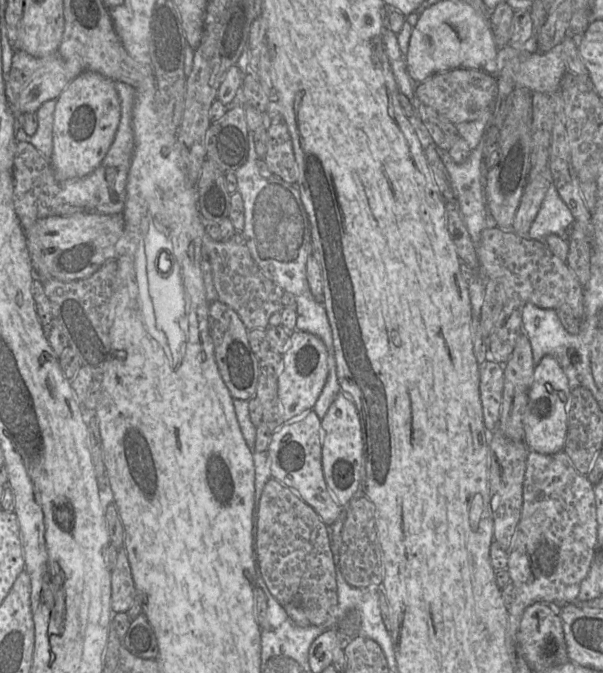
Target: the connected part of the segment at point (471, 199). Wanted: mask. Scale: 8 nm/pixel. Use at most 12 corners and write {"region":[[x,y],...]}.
{"region":[[485,128],[467,160],[437,152],[475,246],[487,228],[481,162]]}

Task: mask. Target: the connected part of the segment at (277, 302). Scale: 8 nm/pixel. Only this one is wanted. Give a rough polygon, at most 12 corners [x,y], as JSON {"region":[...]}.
{"region":[[242,234],[202,249],[218,300],[247,330],[269,327],[284,290],[262,272]]}

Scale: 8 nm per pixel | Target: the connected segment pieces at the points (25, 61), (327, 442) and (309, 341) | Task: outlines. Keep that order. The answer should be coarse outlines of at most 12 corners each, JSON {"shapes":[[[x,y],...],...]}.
{"shapes":[[[15,51],[5,95],[36,113],[84,71],[57,52]],[[340,391],[321,419],[324,478],[346,507],[359,488],[363,439]],[[290,333],[278,377],[285,422],[313,409],[328,376],[318,336]]]}

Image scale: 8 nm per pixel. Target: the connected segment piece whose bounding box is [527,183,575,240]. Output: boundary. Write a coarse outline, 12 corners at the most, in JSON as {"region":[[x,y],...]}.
{"region":[[552,183],[527,238],[567,238],[575,219]]}

